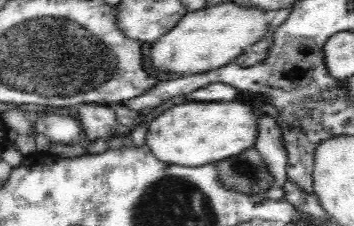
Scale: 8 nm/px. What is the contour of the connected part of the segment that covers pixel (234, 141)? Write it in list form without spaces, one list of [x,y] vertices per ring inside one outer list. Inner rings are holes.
[[[241,100],[175,105],[148,123],[144,144],[157,160],[171,165],[199,167],[220,162],[254,148],[257,114],[254,104],[245,104]]]

